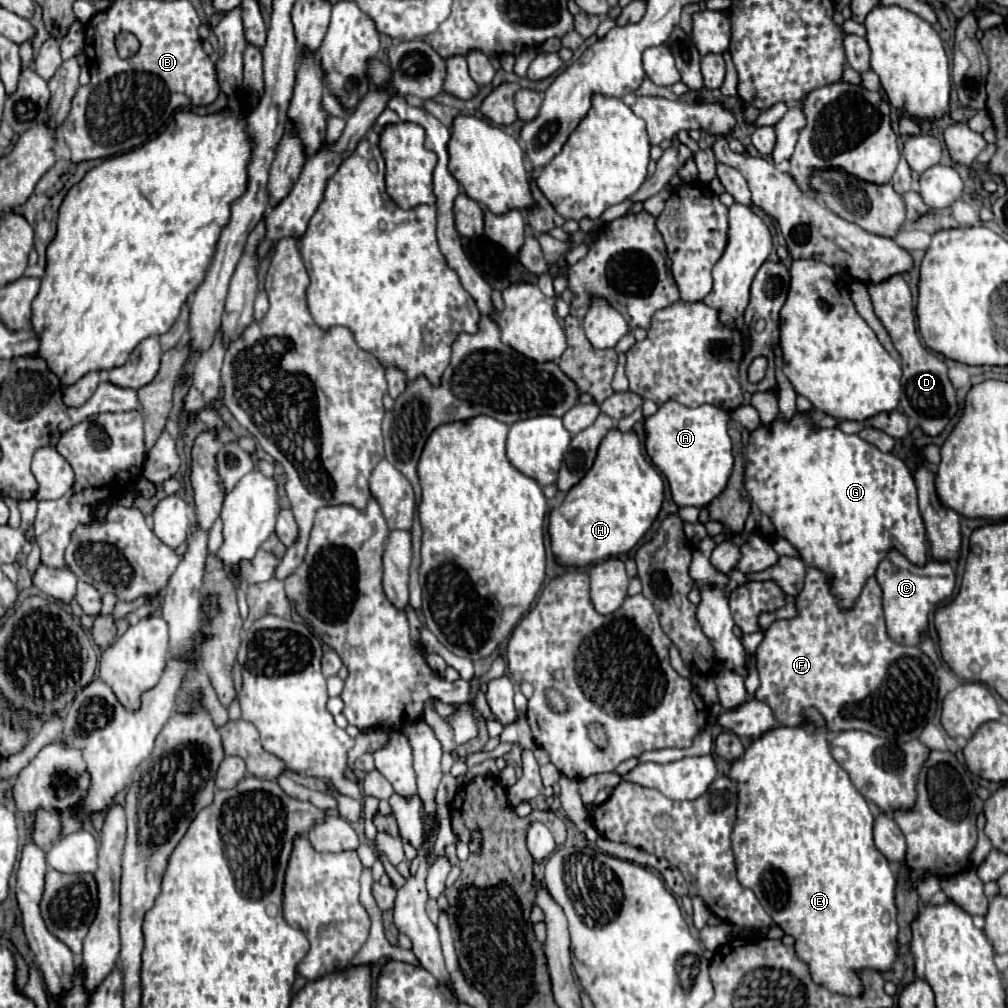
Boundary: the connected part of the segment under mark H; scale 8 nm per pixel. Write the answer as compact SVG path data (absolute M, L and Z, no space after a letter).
M614 427L602 439L592 469L584 475L584 479L578 485L574 485L566 493L564 503L558 509L552 509L552 513L550 513L552 551L556 553L556 559L562 565L574 565L574 567L600 563L608 557L618 557L622 553L628 553L630 549L636 547L636 543L652 527L652 523L656 521L656 517L660 513L662 503L664 503L664 479L644 459L638 433L636 431L622 433Z

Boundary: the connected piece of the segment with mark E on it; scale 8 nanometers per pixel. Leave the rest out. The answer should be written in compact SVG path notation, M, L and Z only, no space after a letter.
M806 709L804 713L806 713L808 719L812 719L818 725L816 733L808 733L804 727L776 727L776 729L768 731L766 735L762 735L760 739L752 741L752 745L746 749L746 753L738 761L732 763L730 777L738 783L738 799L740 799L738 801L736 825L732 829L732 851L734 851L734 857L736 857L736 873L738 873L738 881L744 887L754 891L754 895L762 903L764 911L772 917L772 921L786 935L794 937L796 955L798 955L800 961L804 961L808 965L812 979L818 985L832 991L832 993L840 993L840 995L848 995L848 997L860 997L864 993L864 983L860 979L860 971L870 969L870 971L876 971L876 973L886 973L900 959L896 905L894 905L896 877L894 877L890 861L886 861L886 857L874 845L874 839L872 839L874 815L872 815L866 799L852 785L848 773L830 755L830 747L828 747L828 739L826 739L828 733L826 733L826 727L824 727L824 719L820 717L820 713L816 709Z

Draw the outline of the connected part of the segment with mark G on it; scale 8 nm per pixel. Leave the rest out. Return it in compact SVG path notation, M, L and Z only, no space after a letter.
M796 413L790 423L784 423L778 417L770 427L760 425L750 433L744 485L752 503L772 519L776 533L790 541L804 565L816 567L826 575L830 593L834 593L842 611L854 607L866 581L876 575L886 551L896 549L918 567L928 561L928 539L918 511L916 483L906 463L892 453L878 451L858 435L846 435L836 427L814 431L810 415Z

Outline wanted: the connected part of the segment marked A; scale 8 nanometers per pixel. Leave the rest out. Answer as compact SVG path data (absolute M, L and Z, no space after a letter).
M678 401L664 403L656 415L646 417L646 451L652 463L664 473L672 499L678 507L706 507L722 489L726 489L732 467L732 441L728 435L730 413L716 405L690 409Z

